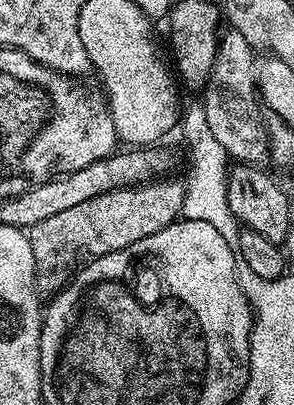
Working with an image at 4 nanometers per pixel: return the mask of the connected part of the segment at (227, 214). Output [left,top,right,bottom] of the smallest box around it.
[180,100,241,260]

